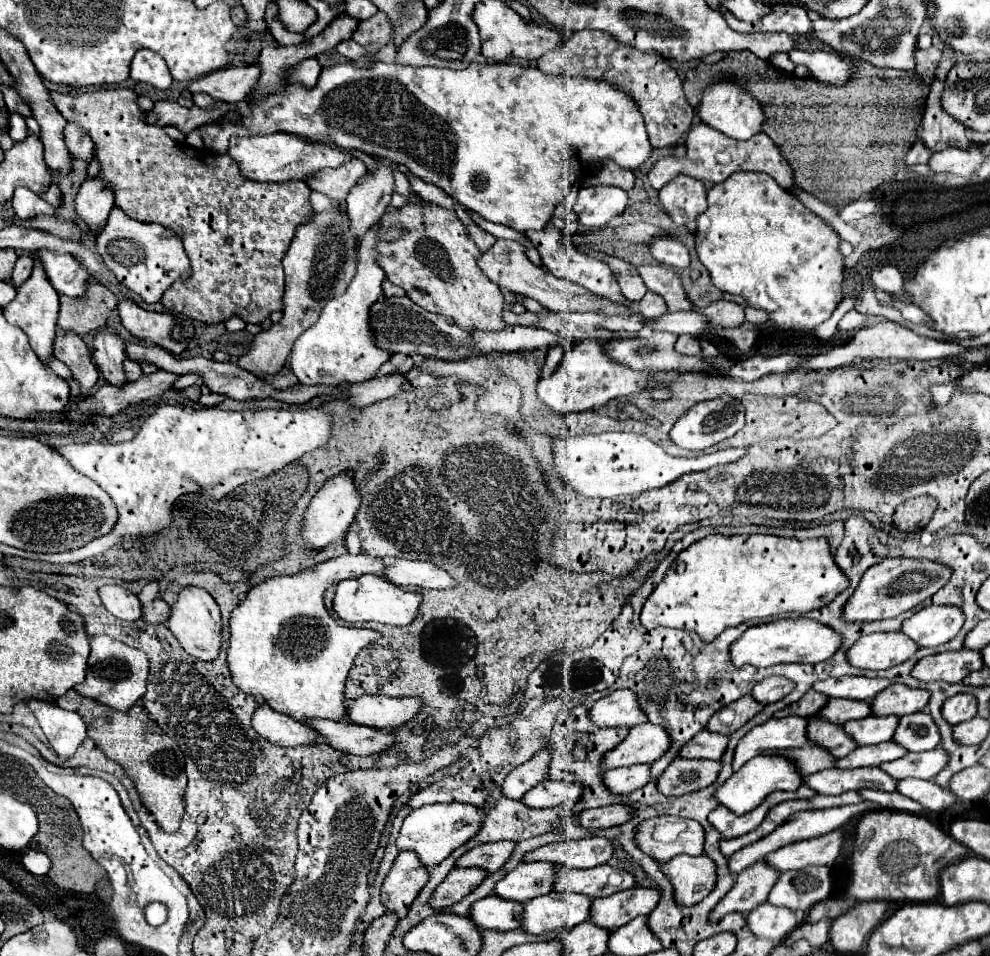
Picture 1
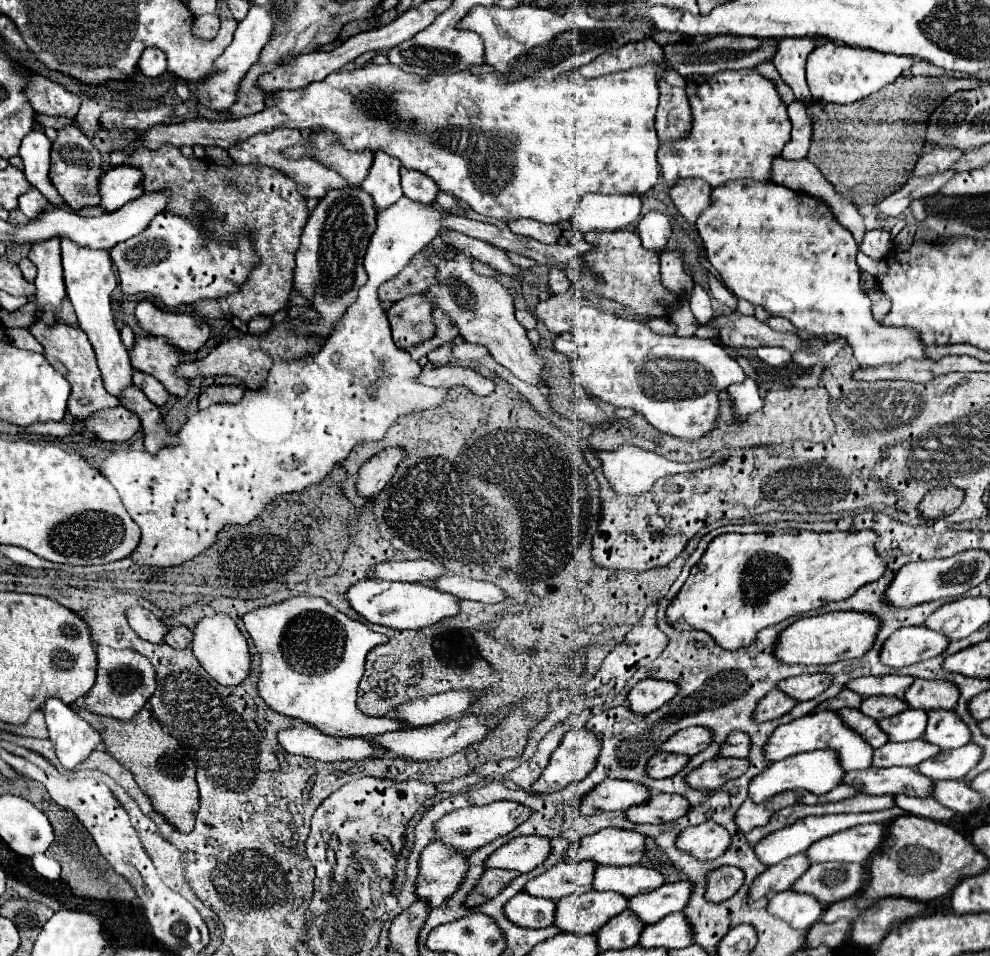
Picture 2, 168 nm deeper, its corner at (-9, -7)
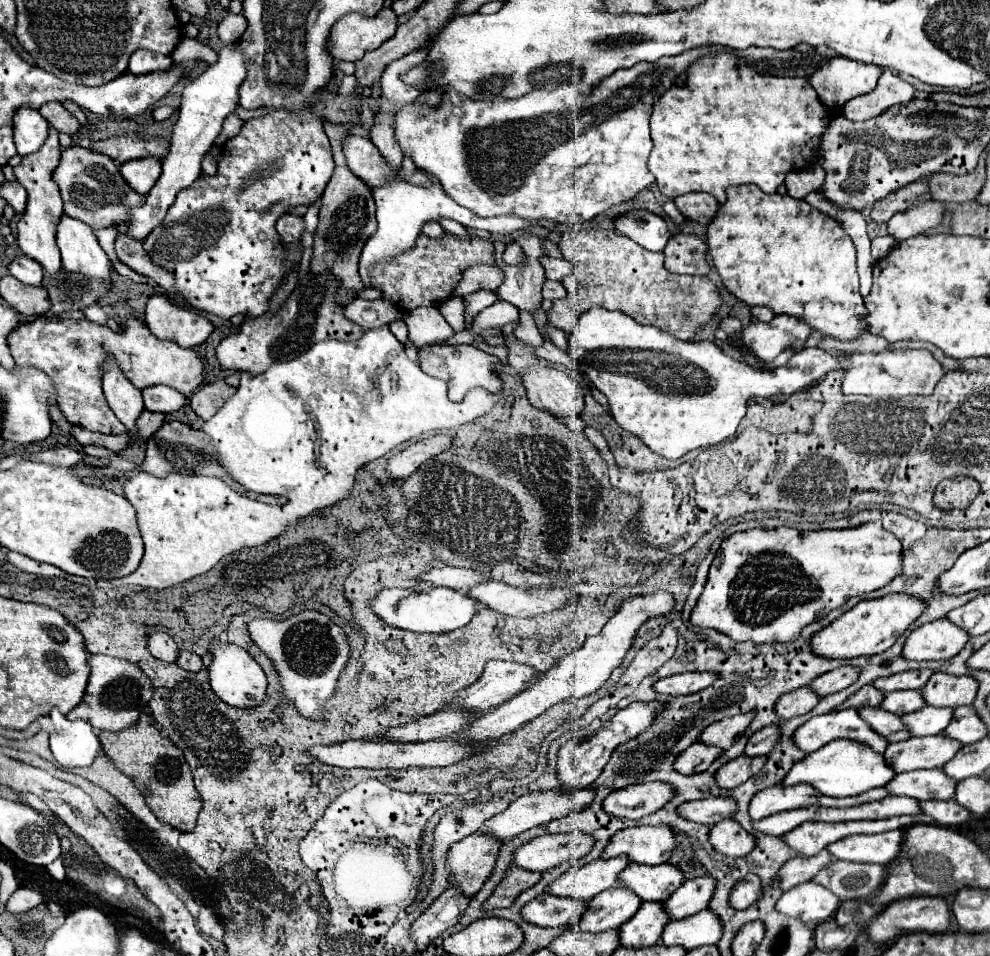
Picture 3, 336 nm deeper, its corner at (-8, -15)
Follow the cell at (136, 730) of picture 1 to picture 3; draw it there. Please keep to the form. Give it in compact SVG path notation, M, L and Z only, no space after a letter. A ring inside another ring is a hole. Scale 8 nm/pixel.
M142 714L134 726L120 732L100 732L98 738L106 756L116 764L120 772L132 778L158 820L182 832L190 832L196 826L202 800L198 790L194 788L190 766L186 764L182 750L158 732L150 714Z

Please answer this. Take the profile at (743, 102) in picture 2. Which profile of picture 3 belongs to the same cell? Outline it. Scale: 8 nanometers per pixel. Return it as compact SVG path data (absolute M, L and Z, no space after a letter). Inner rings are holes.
M728 52L698 58L686 74L686 84L656 94L650 110L654 150L648 166L664 196L674 200L688 192L708 192L718 204L724 204L726 188L738 184L756 184L762 192L774 194L788 172L808 168L816 162L822 134L834 118L834 112L820 102L808 80L758 74L752 66Z

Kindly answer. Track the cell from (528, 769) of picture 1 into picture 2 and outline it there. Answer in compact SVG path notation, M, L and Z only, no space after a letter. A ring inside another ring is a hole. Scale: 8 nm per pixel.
M569 730L543 774L531 784L531 792L551 794L565 788L569 782L583 780L593 770L597 754L599 742L589 730Z

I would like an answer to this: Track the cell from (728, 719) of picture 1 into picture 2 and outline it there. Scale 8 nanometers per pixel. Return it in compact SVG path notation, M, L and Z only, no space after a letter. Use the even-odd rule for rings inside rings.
M775 688L775 690L771 690L769 694L765 694L765 698L757 704L757 708L755 708L755 712L753 712L753 720L755 720L755 722L767 722L767 720L781 718L781 716L787 714L795 704L797 704L797 700L791 700L789 696L785 696L783 692L779 692L779 690Z

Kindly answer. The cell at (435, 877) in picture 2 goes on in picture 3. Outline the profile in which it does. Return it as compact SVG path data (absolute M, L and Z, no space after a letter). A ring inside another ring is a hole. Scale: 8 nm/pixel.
M484 832L470 834L468 838L456 842L448 852L448 866L452 872L450 886L464 888L468 896L474 896L490 878L500 848L502 840Z

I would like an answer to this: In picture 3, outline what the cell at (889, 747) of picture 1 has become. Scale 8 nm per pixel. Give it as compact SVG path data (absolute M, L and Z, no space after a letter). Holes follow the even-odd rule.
M944 734L910 738L904 742L894 742L886 748L884 756L896 772L910 772L920 768L942 768L948 760L956 756L962 744Z

